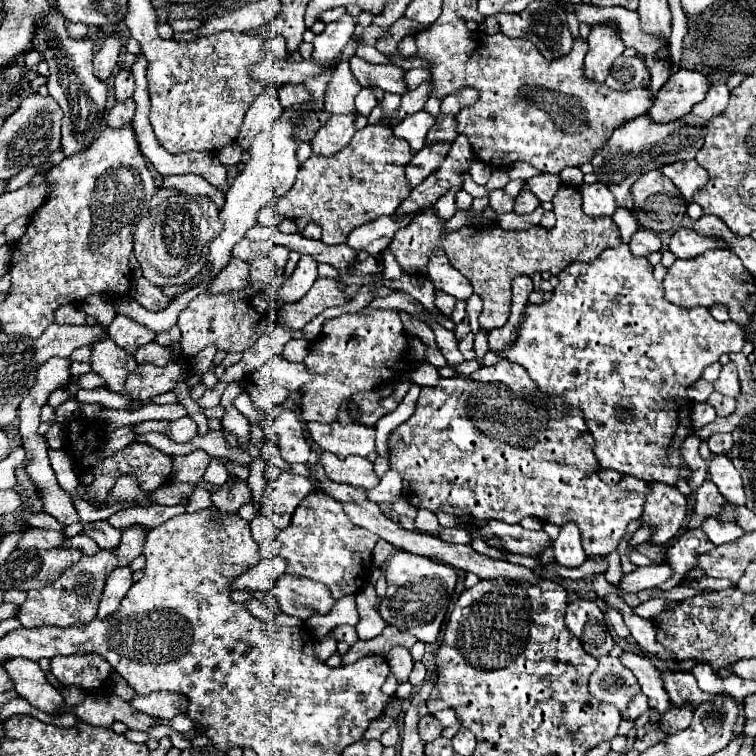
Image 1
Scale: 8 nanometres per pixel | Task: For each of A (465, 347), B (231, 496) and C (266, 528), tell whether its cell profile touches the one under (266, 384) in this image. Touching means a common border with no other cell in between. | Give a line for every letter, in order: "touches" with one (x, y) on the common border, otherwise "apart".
A: apart
B: apart
C: apart

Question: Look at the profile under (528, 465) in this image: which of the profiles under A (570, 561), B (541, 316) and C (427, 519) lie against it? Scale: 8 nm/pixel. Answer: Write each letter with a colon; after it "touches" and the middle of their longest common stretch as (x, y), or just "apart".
A: touches (579, 535)
B: touches (564, 403)
C: touches (428, 510)

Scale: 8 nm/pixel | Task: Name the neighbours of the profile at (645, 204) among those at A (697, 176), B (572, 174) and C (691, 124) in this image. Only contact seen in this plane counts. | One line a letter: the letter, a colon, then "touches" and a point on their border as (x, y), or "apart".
A: touches (674, 184)
B: apart
C: touches (634, 182)

